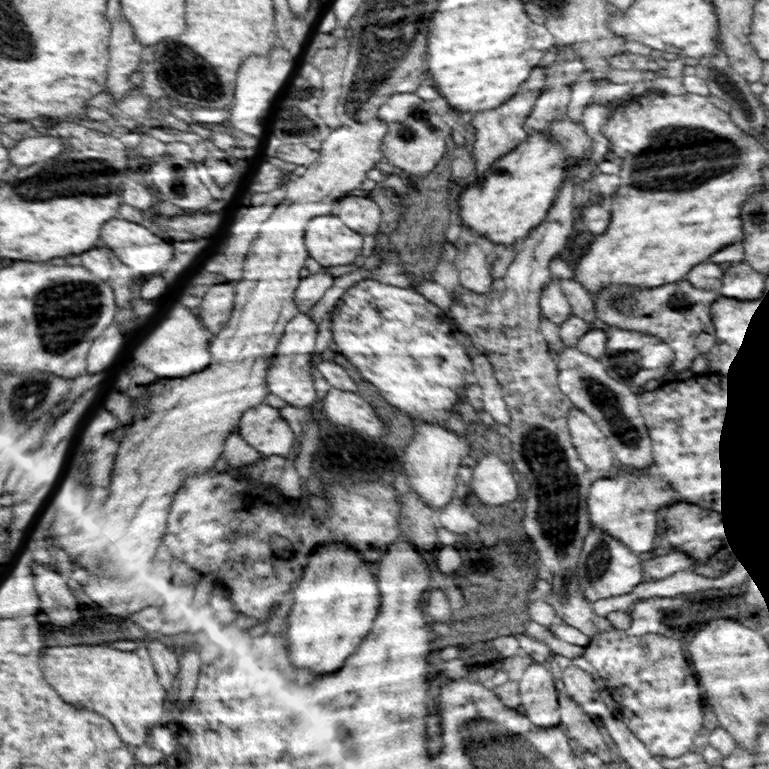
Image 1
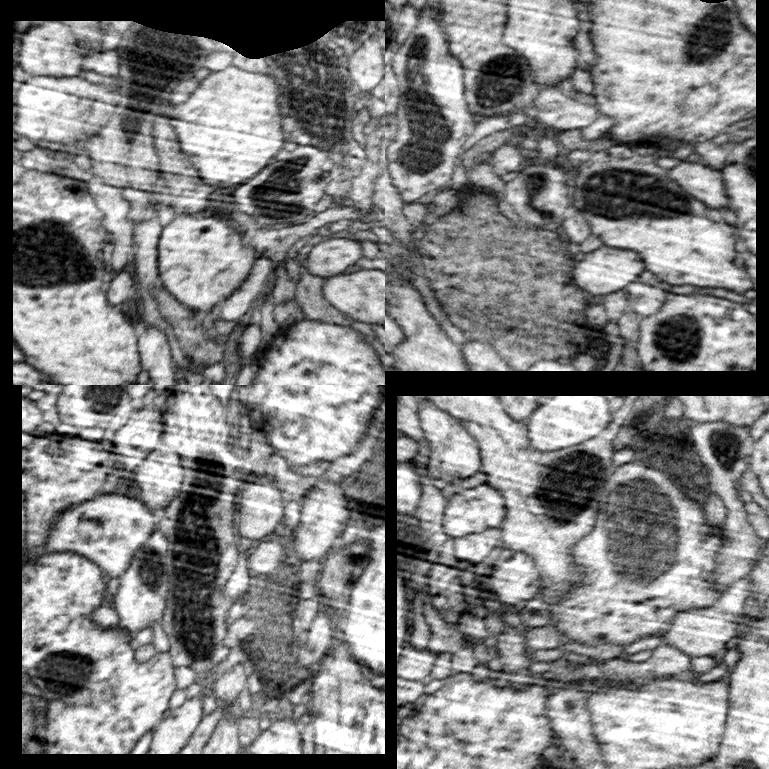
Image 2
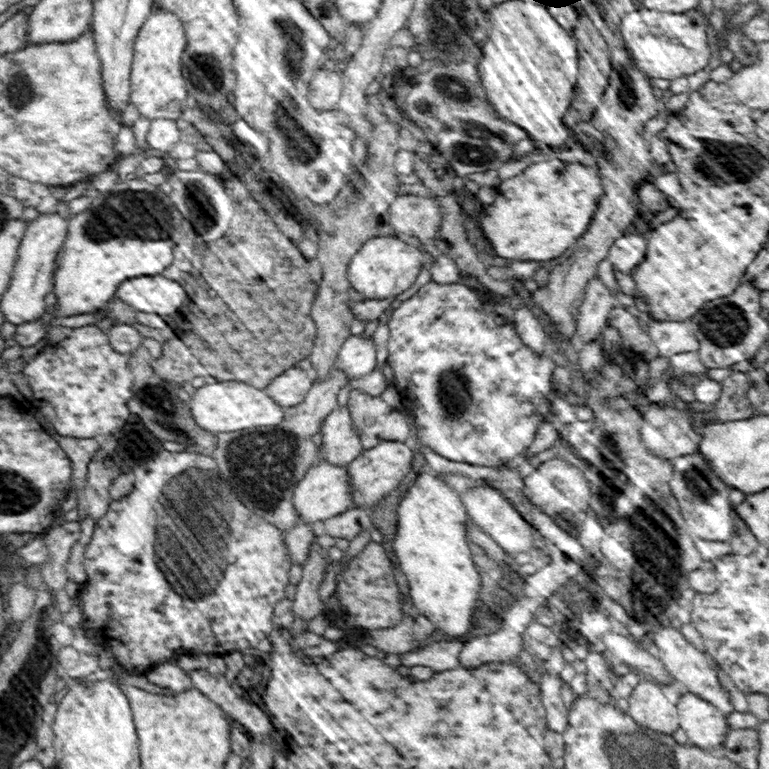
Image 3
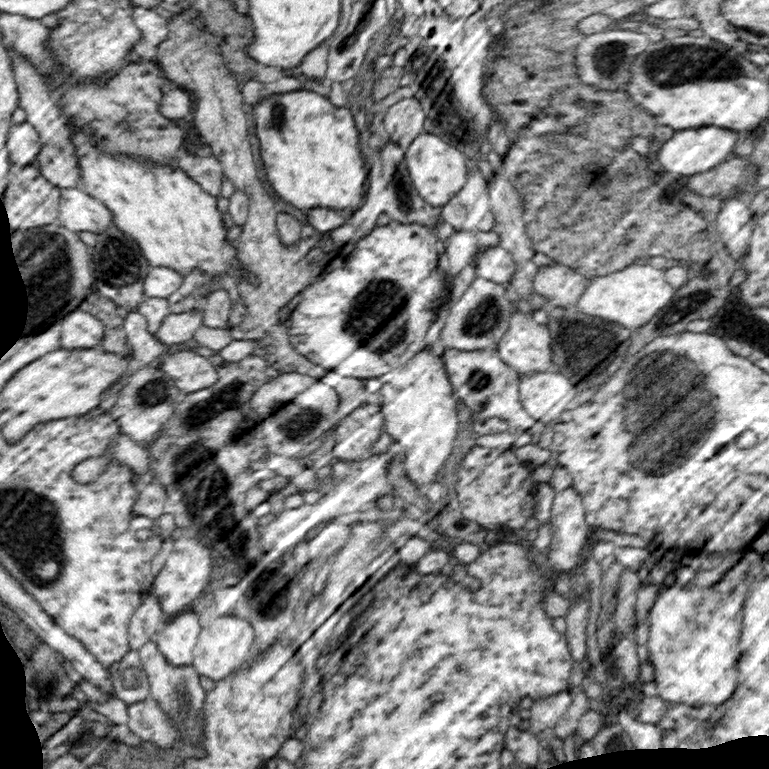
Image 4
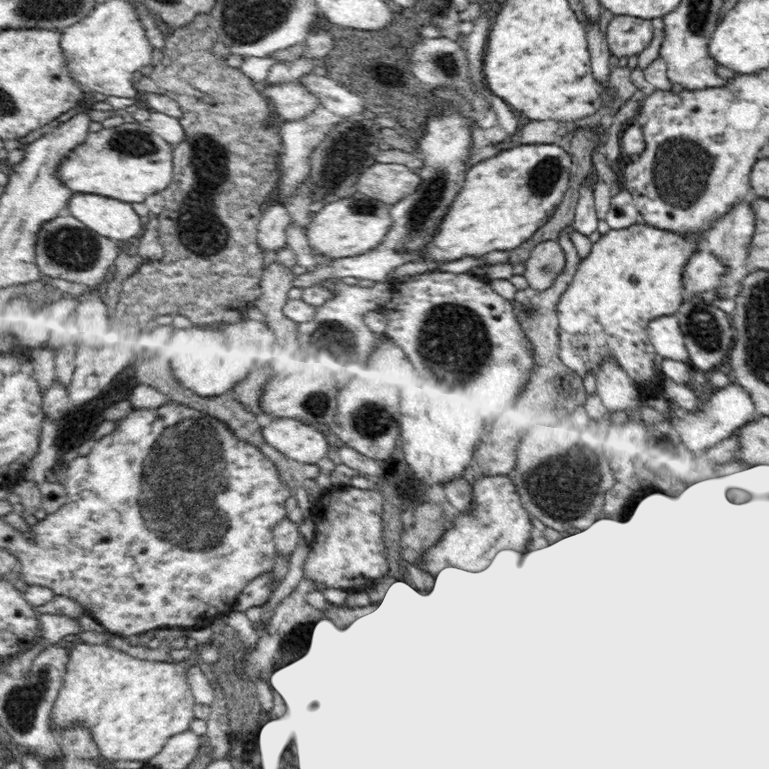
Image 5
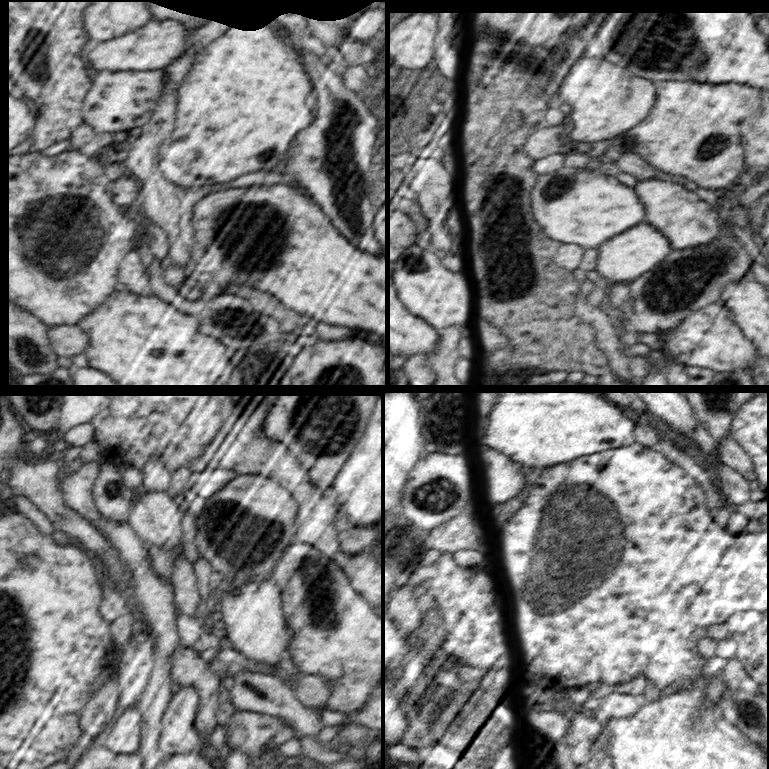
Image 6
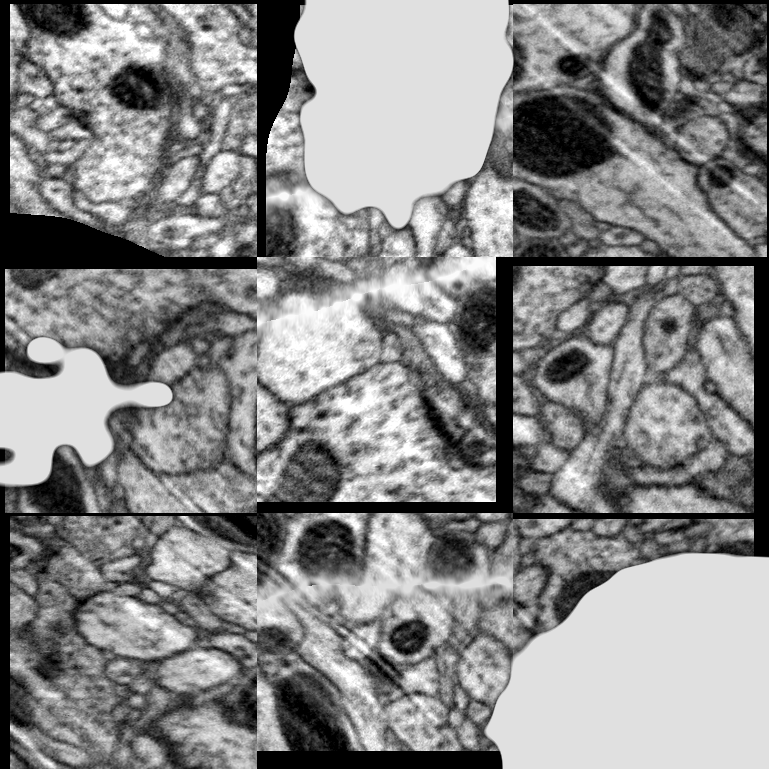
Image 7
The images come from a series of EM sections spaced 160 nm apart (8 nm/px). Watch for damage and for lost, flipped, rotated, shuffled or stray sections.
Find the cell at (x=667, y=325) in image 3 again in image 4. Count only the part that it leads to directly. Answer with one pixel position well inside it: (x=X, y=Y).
(x=159, y=282)

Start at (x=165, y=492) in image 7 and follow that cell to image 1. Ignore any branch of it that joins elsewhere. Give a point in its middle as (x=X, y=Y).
(x=126, y=690)

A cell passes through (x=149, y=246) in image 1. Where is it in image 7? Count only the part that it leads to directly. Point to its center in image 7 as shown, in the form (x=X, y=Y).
(x=187, y=672)

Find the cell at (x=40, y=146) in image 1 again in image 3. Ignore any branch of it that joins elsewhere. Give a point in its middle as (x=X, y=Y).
(x=32, y=279)

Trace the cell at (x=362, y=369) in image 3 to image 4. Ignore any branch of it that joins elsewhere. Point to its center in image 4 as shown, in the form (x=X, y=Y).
(x=495, y=264)

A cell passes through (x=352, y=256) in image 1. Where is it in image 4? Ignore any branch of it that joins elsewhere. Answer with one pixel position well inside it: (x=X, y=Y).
(x=436, y=170)

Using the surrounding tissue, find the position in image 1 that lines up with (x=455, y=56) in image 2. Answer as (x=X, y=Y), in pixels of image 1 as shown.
(x=239, y=42)

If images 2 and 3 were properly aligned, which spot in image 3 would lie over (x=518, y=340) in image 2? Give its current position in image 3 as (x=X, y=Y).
(x=257, y=356)

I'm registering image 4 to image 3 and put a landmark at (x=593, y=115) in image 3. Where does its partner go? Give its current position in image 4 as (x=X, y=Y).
(x=231, y=30)

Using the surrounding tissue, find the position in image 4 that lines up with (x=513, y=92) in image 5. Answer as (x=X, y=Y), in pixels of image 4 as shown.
(x=321, y=32)

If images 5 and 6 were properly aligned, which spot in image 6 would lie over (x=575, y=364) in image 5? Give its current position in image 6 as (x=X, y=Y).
(x=199, y=428)

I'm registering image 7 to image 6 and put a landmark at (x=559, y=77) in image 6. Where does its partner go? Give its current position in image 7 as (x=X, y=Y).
(x=140, y=523)

